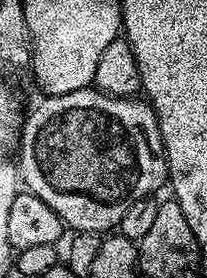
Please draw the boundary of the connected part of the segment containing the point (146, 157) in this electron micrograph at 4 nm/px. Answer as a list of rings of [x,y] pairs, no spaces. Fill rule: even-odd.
[[[92,86],[90,88],[82,88],[81,90],[73,90],[69,94],[57,94],[40,99],[40,104],[35,109],[26,113],[23,121],[23,130],[19,137],[17,145],[17,153],[19,152],[19,160],[17,159],[17,172],[21,177],[21,184],[26,191],[32,192],[37,198],[41,198],[41,202],[45,202],[45,206],[49,206],[49,210],[53,210],[60,218],[64,225],[72,233],[81,232],[98,232],[107,234],[112,231],[121,222],[121,218],[125,218],[125,210],[129,210],[129,206],[133,206],[133,202],[137,202],[146,196],[156,195],[160,190],[159,187],[168,183],[167,179],[167,159],[163,153],[163,143],[161,142],[161,130],[157,126],[157,118],[151,105],[143,98],[128,98],[126,96],[107,96],[100,92],[98,88]]]

